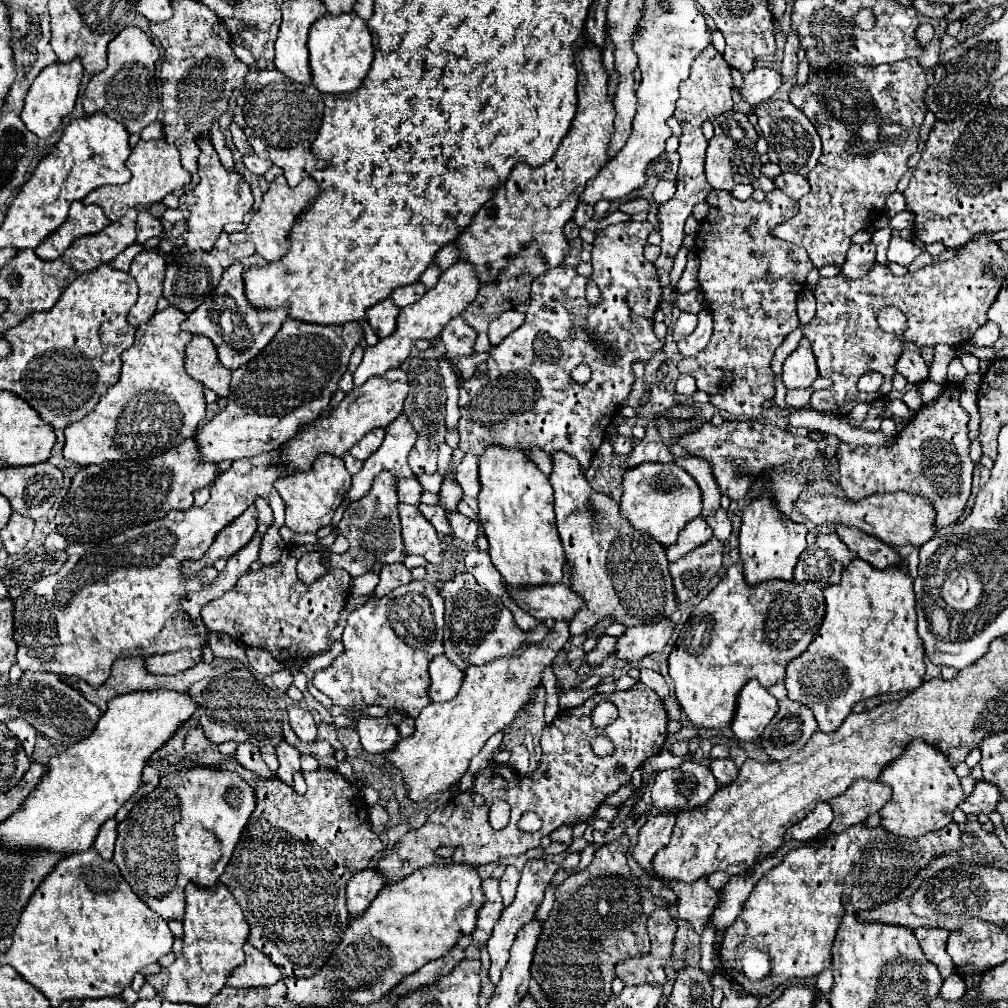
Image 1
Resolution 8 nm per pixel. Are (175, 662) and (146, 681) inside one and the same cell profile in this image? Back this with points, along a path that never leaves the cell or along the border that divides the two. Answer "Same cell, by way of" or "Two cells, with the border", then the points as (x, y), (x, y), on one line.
Two cells, with the border (145, 659), (145, 670), (149, 671), (149, 674), (157, 676), (178, 674), (202, 663)

